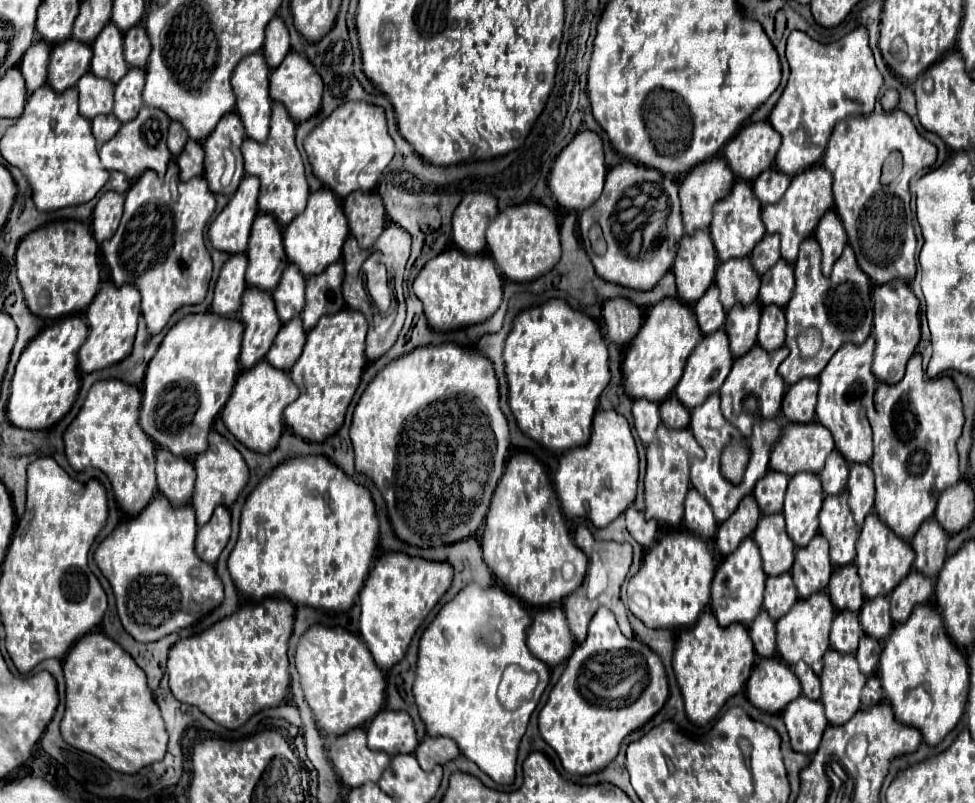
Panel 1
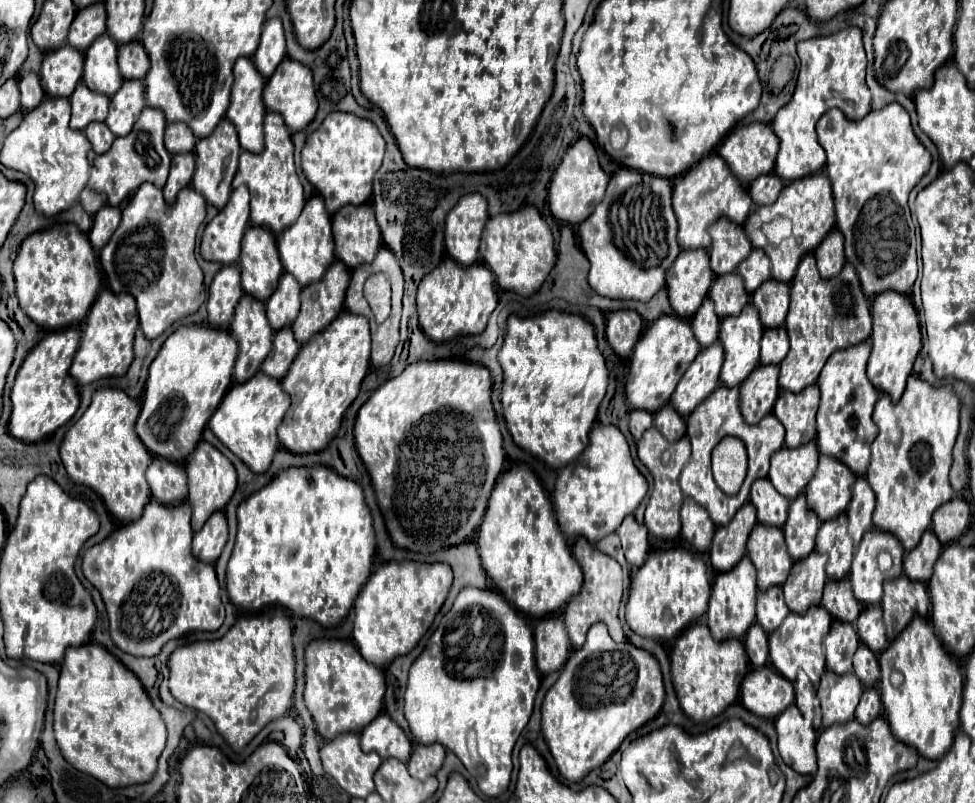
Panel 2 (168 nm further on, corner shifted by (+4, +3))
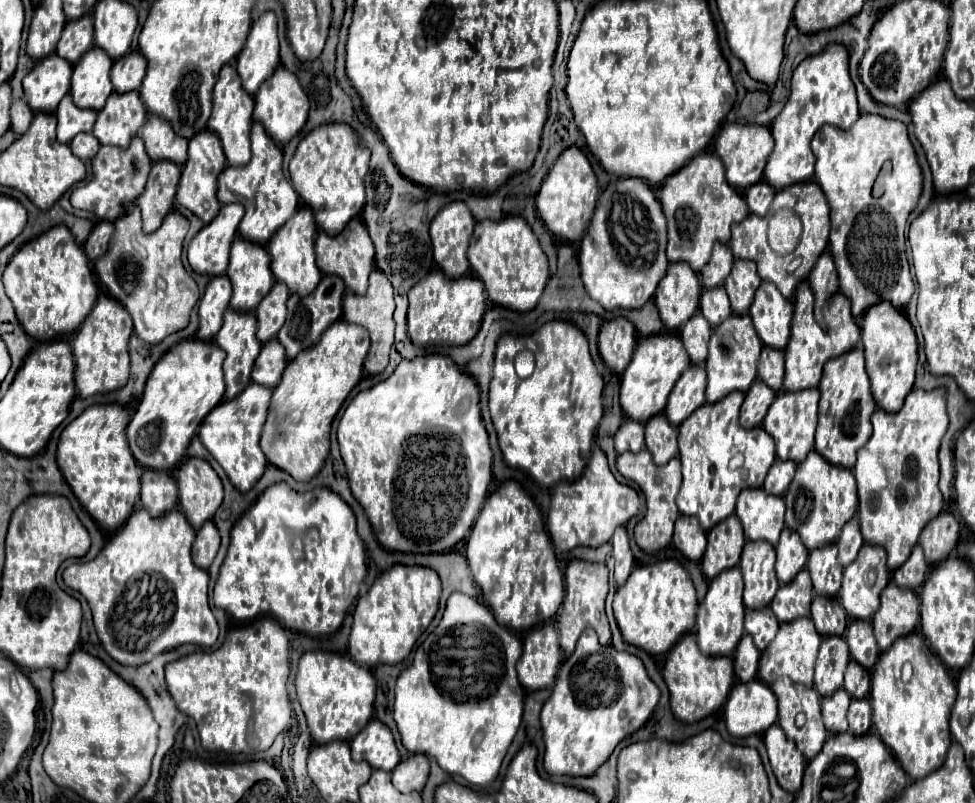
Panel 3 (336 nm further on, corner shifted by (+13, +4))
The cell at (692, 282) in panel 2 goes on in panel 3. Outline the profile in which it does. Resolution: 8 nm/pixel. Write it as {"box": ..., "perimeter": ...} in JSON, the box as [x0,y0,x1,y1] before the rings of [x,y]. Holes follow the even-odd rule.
{"box":[654,262,702,330],"perimeter":[[[672,262],[660,280],[654,302],[668,330],[680,330],[696,312],[702,284],[688,262]]]}

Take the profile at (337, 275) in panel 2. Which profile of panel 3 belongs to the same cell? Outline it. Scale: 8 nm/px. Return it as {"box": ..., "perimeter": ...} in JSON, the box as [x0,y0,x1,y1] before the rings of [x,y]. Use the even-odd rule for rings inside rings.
{"box":[278,274,346,358],"perimeter":[[[324,274],[322,282],[316,286],[314,294],[308,296],[298,296],[292,294],[290,302],[288,302],[288,318],[282,326],[282,330],[278,332],[278,340],[282,342],[282,346],[286,348],[286,356],[288,358],[296,358],[296,354],[304,348],[310,348],[312,344],[318,342],[320,334],[342,316],[342,296],[346,292],[346,284],[342,282],[342,278],[332,276],[332,274]]]}

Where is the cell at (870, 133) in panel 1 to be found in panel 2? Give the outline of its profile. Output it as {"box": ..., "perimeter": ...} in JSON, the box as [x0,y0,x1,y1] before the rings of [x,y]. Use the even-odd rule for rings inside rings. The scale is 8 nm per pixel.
{"box":[817,103,931,295],"perimeter":[[[891,103],[879,111],[871,111],[861,121],[849,121],[839,113],[839,109],[829,109],[817,123],[817,137],[827,153],[827,175],[835,197],[837,229],[845,237],[845,257],[855,267],[865,295],[879,295],[889,289],[903,295],[911,293],[917,279],[917,259],[915,227],[907,197],[919,179],[929,171],[931,153],[915,137],[907,111],[899,103]]]}

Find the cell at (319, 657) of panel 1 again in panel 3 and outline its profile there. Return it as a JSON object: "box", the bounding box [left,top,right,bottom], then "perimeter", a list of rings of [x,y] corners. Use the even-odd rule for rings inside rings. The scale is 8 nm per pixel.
{"box":[296,650,376,744],"perimeter":[[[312,650],[300,658],[296,674],[296,694],[306,714],[310,736],[316,744],[334,740],[348,742],[372,718],[376,680],[370,668],[364,668],[342,654]]]}

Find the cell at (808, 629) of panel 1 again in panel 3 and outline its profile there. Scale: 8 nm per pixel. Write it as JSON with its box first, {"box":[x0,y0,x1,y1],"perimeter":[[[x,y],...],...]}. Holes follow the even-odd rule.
{"box":[758,618,822,688],"perimeter":[[[798,618],[794,622],[782,622],[774,642],[766,650],[762,650],[760,668],[758,668],[760,678],[766,684],[772,684],[774,678],[790,676],[798,684],[812,688],[814,686],[814,662],[816,662],[816,656],[818,656],[820,642],[822,642],[822,636],[818,634],[812,618]]]}

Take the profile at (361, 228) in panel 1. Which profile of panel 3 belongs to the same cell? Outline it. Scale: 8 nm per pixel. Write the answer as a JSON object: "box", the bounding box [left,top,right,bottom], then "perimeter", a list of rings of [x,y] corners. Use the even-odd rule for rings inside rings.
{"box":[316,218,374,294],"perimeter":[[[352,218],[344,232],[330,236],[326,232],[318,232],[316,238],[316,258],[318,258],[318,268],[324,274],[338,274],[344,282],[346,288],[354,294],[364,294],[368,286],[368,274],[374,270],[374,246],[370,240],[370,234],[360,218]]]}

